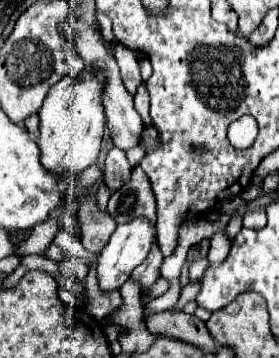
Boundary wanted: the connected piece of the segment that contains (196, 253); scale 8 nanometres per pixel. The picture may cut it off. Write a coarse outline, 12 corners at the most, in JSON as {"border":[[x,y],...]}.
{"border":[[210,241],[190,247],[186,261],[189,265],[196,259],[207,258]]}

